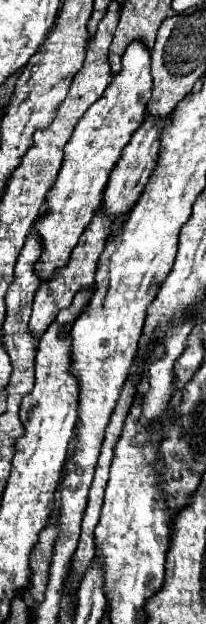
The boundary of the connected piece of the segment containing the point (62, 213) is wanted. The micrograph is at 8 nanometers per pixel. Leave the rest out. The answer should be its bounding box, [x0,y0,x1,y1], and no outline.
[36,40,152,280]

